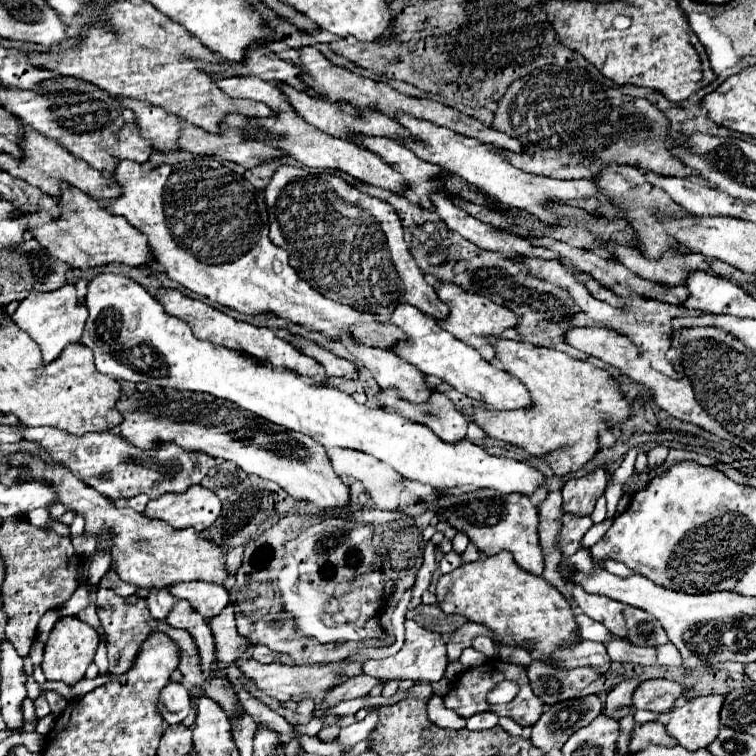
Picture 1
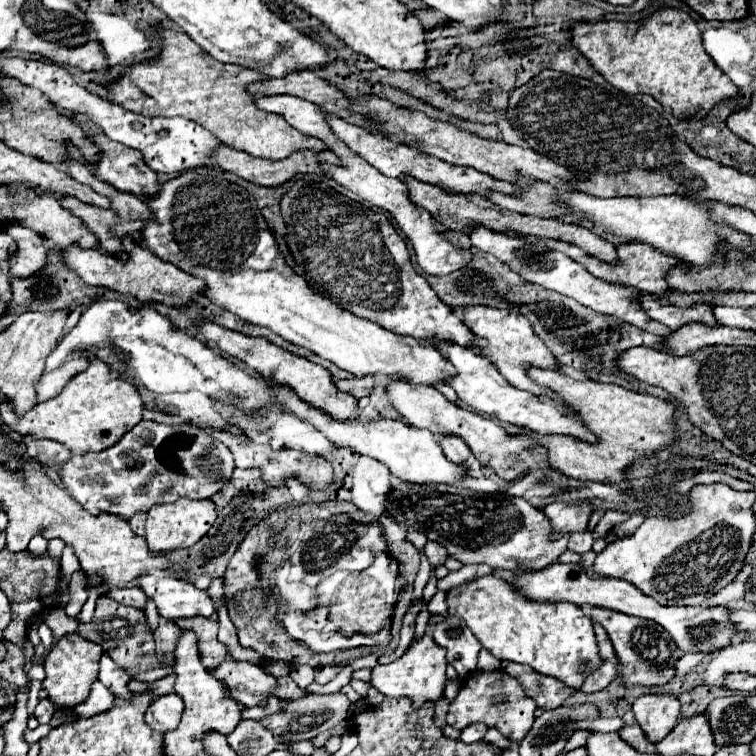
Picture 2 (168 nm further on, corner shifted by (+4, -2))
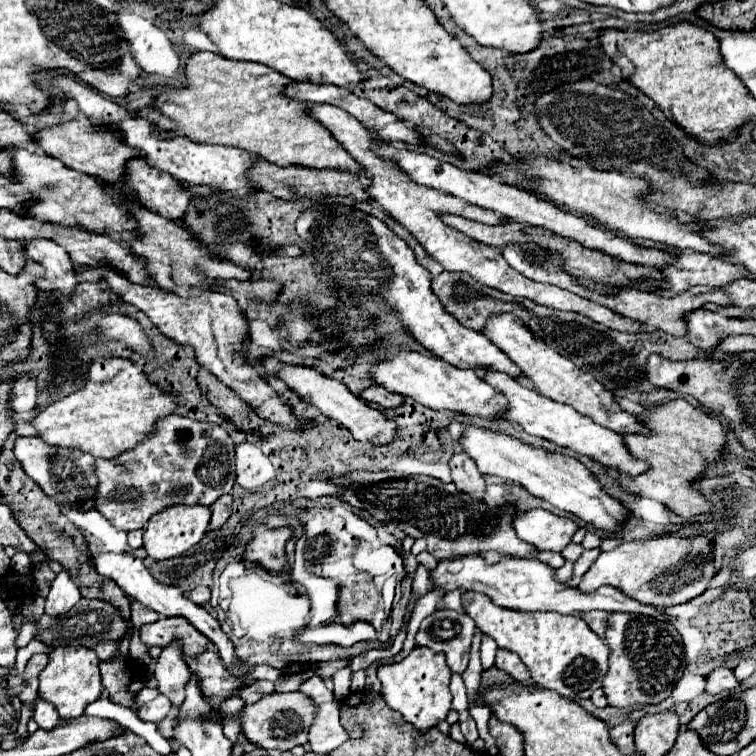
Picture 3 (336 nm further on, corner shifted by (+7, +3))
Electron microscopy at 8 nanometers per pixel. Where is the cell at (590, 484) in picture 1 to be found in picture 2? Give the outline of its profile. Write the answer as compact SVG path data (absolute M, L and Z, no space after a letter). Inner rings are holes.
M555 501L551 505L547 505L547 509L543 509L545 517L551 521L551 539L559 539L567 533L575 533L575 531L585 531L589 515L591 515L591 505L583 503L583 505L569 505L563 501Z

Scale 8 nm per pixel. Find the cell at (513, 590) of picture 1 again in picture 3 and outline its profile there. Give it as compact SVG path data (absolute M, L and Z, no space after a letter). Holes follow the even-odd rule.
M462 592L462 606L472 620L476 620L476 626L482 630L482 634L490 636L496 640L498 648L516 652L522 662L528 666L534 682L542 688L552 688L564 698L580 700L580 698L590 698L590 694L602 686L602 676L608 670L608 646L604 644L602 638L598 638L588 624L580 618L580 614L558 614L558 612L516 612L508 608L500 608L488 600L488 596L480 592Z

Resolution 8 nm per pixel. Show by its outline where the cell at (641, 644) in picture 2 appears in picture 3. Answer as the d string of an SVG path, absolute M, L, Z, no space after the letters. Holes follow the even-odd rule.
M612 612L608 616L606 642L610 646L610 658L602 688L610 706L626 708L632 704L658 704L672 694L686 664L682 638L672 624L640 614Z

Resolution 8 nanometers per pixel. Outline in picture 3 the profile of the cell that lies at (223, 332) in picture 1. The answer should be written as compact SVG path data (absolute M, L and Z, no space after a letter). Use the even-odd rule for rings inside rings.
M274 356L260 358L260 364L262 364L262 368L264 368L264 372L266 372L268 376L276 376L276 378L284 380L284 382L288 384L288 388L290 388L292 392L296 392L306 404L316 406L324 416L328 416L330 420L336 420L336 422L340 422L342 426L346 426L356 440L372 442L372 444L388 444L388 442L392 440L394 430L396 430L396 424L394 424L394 422L388 422L380 410L370 408L364 400L360 400L356 394L352 394L352 392L346 388L346 384L342 384L342 382L330 378L330 376L320 374L316 368L284 364L284 362L276 360Z

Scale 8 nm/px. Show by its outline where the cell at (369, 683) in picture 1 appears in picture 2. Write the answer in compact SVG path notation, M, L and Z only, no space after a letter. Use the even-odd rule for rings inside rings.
M333 693L333 695L305 695L301 699L291 699L291 701L281 701L281 711L269 717L263 717L263 725L285 745L293 745L299 741L307 741L317 737L319 733L339 725L343 719L347 719L351 709L349 699L343 693Z

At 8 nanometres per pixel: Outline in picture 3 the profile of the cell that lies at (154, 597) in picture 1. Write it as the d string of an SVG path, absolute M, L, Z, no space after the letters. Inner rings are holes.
M168 644L162 648L154 664L154 674L158 680L158 690L170 698L174 708L180 708L184 702L184 684L188 682L188 664L184 660L184 652L180 652L180 644Z

